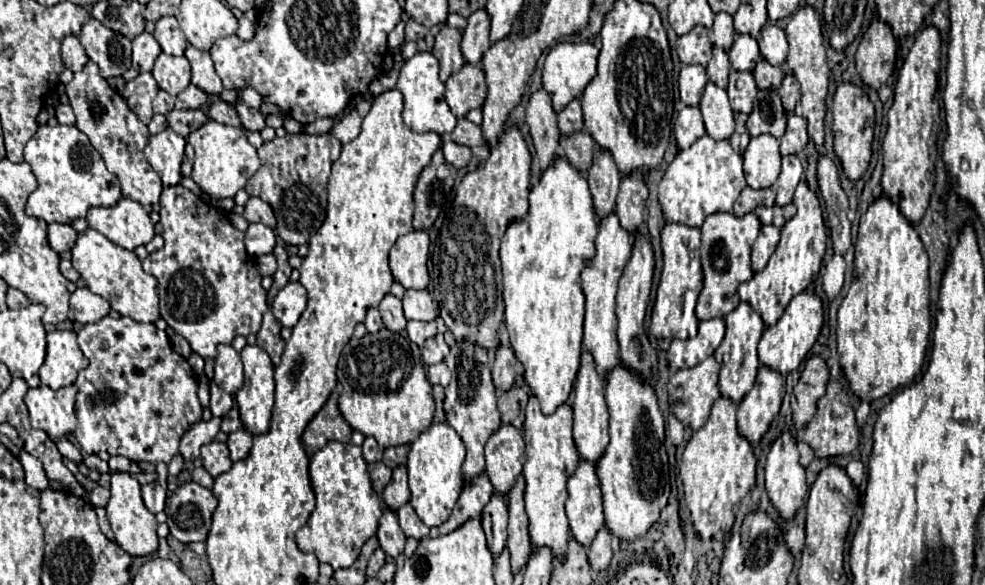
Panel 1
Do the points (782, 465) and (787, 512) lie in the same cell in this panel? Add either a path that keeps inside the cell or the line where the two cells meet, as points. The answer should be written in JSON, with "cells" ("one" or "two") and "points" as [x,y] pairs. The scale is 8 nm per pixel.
{"cells":"one","points":[[791,488]]}

